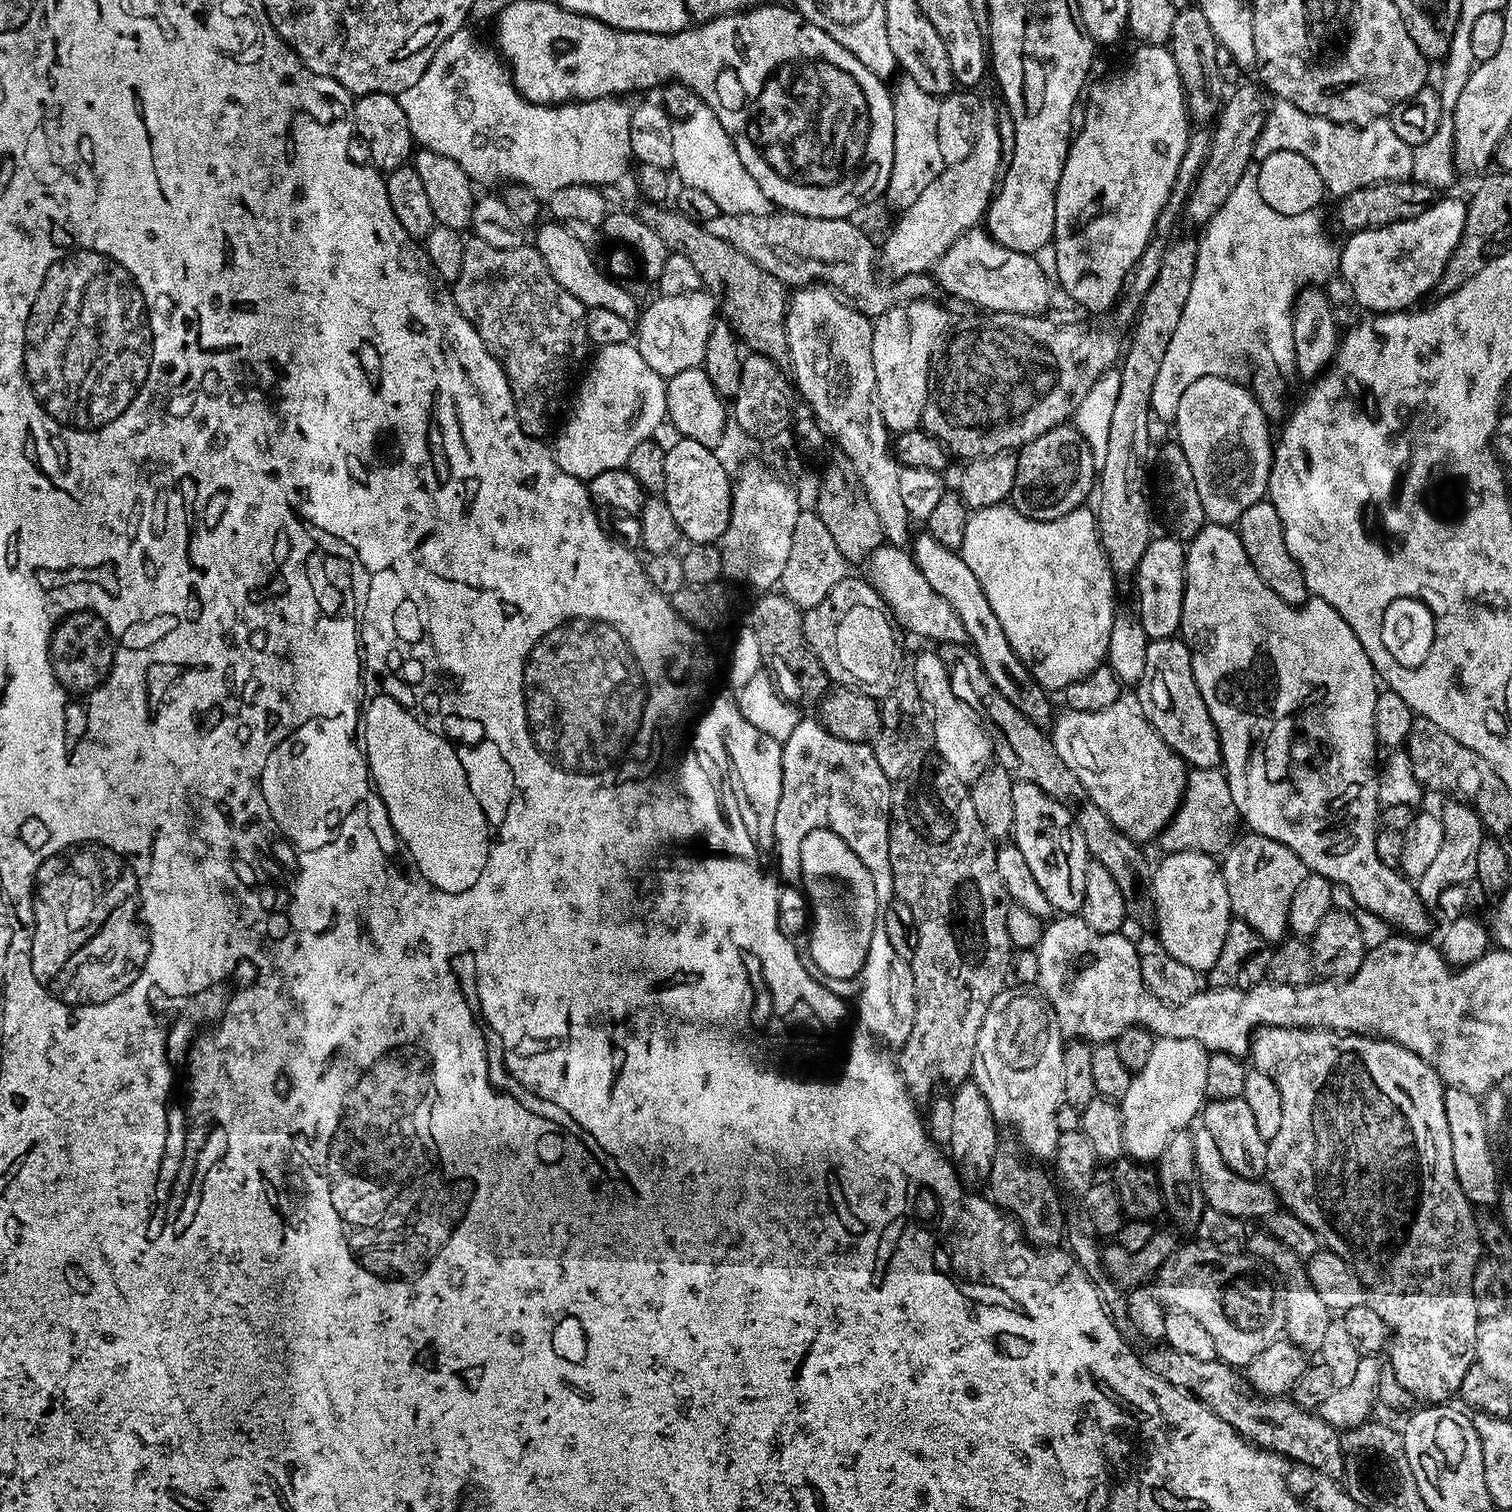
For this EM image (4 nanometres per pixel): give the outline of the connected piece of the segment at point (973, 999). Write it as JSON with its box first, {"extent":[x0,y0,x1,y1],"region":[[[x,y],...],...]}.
{"extent":[888,763,1013,1098],"region":[[[925,763],[919,770],[895,781],[888,825],[892,890],[895,899],[910,906],[918,926],[918,950],[914,950],[910,961],[916,999],[914,1026],[898,1055],[899,1074],[914,1098],[931,1097],[943,1080],[955,1086],[971,1077],[978,1030],[982,1030],[982,1018],[986,1018],[990,1002],[1006,987],[1004,963],[1013,949],[1010,934],[1006,934],[1006,910],[1010,901],[1002,878],[998,878],[997,845],[982,830],[982,822],[978,822],[969,785],[948,764],[932,763]]]}

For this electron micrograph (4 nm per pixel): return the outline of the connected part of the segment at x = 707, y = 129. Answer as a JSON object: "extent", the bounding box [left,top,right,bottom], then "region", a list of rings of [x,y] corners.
{"extent":[673,107,774,214],"region":[[[701,107],[698,114],[679,121],[673,127],[675,175],[680,175],[679,183],[686,188],[702,190],[714,202],[718,202],[721,213],[734,214],[766,214],[773,211],[774,205],[766,194],[762,194],[762,186],[750,178],[750,170],[742,166],[742,158],[738,158],[738,150],[734,146],[732,136],[726,134],[722,122],[709,110]]]}

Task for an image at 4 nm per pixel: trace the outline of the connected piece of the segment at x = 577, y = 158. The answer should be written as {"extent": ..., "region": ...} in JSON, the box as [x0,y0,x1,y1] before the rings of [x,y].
{"extent":[398,26,633,194],"region":[[[468,26],[459,28],[453,36],[446,38],[446,42],[442,42],[442,46],[426,66],[426,74],[422,74],[422,78],[418,78],[418,82],[414,86],[410,86],[410,90],[401,92],[398,97],[402,106],[402,114],[406,114],[406,122],[410,122],[412,139],[420,148],[429,148],[438,154],[446,154],[446,158],[454,158],[454,162],[458,162],[458,166],[462,166],[462,170],[466,170],[466,174],[477,185],[496,184],[499,180],[504,180],[503,182],[507,182],[509,185],[521,184],[531,188],[537,194],[551,194],[554,190],[562,190],[562,186],[578,186],[579,184],[603,186],[615,184],[625,179],[624,171],[628,168],[628,160],[633,159],[630,134],[628,133],[632,108],[629,105],[624,105],[623,99],[607,96],[601,100],[582,100],[571,104],[532,104],[520,95],[520,91],[512,82],[512,74],[508,71],[503,59],[491,47],[489,47],[490,49],[483,48],[472,37],[470,29],[471,27]]]}

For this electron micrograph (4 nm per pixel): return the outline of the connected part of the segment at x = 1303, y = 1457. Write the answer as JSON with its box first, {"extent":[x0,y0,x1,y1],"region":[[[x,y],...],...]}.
{"extent":[1142,1346,1344,1481],"region":[[[1169,1346],[1149,1348],[1152,1349],[1146,1354],[1143,1353],[1142,1356],[1146,1368],[1149,1368],[1155,1376],[1161,1376],[1166,1382],[1189,1392],[1191,1396],[1197,1396],[1206,1407],[1214,1410],[1214,1414],[1218,1414],[1218,1418],[1222,1418],[1224,1422],[1230,1422],[1230,1426],[1234,1426],[1236,1432],[1245,1440],[1251,1440],[1259,1448],[1278,1452],[1289,1461],[1308,1464],[1314,1470],[1322,1470],[1322,1474],[1330,1474],[1330,1478],[1337,1481],[1343,1477],[1344,1455],[1340,1445],[1340,1432],[1334,1426],[1330,1426],[1330,1422],[1323,1420],[1315,1411],[1303,1408],[1284,1396],[1262,1396],[1252,1390],[1243,1392],[1243,1388],[1246,1388],[1245,1377],[1241,1373],[1239,1376],[1236,1373],[1239,1371],[1233,1365],[1226,1364],[1219,1358],[1214,1360],[1194,1358],[1191,1354],[1184,1354]]]}

